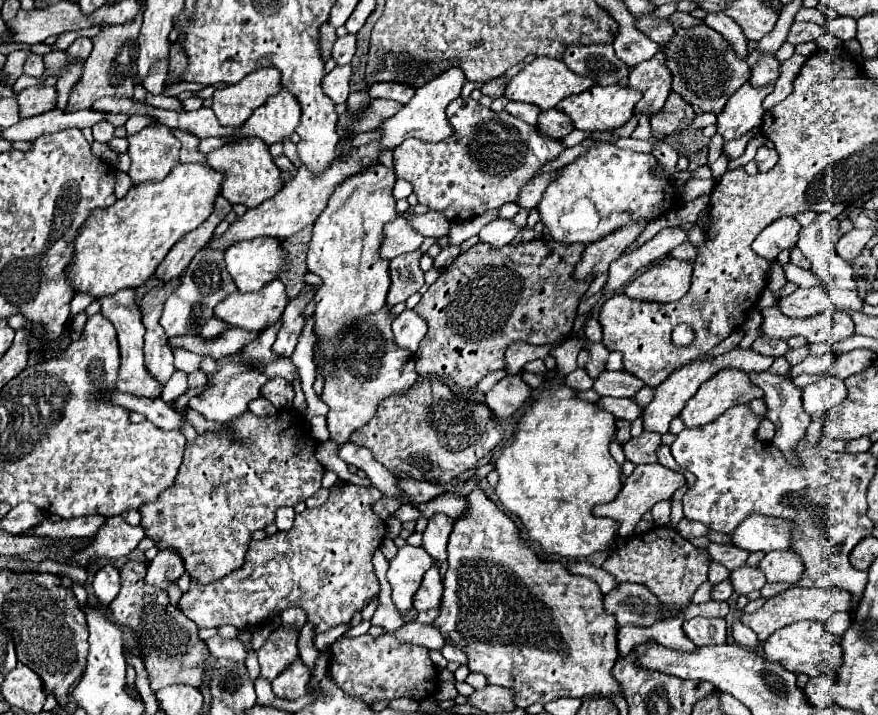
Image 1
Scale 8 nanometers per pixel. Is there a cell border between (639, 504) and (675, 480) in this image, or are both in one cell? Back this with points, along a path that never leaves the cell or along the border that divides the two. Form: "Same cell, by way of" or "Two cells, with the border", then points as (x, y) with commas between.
Same cell, by way of (654, 486)

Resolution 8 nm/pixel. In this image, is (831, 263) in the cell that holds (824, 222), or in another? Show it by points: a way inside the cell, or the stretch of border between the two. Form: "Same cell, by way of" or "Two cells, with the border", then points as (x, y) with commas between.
Same cell, by way of (826, 245)

